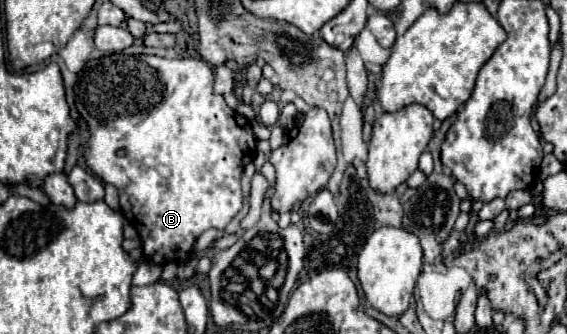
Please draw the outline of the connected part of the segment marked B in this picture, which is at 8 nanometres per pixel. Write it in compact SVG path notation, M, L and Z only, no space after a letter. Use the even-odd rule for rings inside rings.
M111 53L111 55L103 55L99 59L91 59L85 63L83 71L77 77L75 83L75 107L79 111L79 115L85 119L87 129L89 129L89 139L81 143L83 147L83 157L87 167L91 169L93 175L97 175L99 179L103 179L105 183L111 183L117 187L119 191L119 199L121 199L121 209L125 219L137 229L141 243L143 243L143 257L151 259L153 263L167 263L167 261L187 261L189 253L193 251L193 243L195 239L211 229L223 229L227 227L227 223L243 209L243 191L241 191L241 175L247 163L253 161L255 157L255 145L257 139L251 131L251 123L241 117L237 111L229 109L229 105L225 103L223 95L217 95L213 91L213 83L215 83L215 75L209 69L209 65L203 59L197 57L187 57L187 59L167 59L167 57L157 57L157 55L125 55L125 53ZM117 149L127 149L125 157L117 155Z

